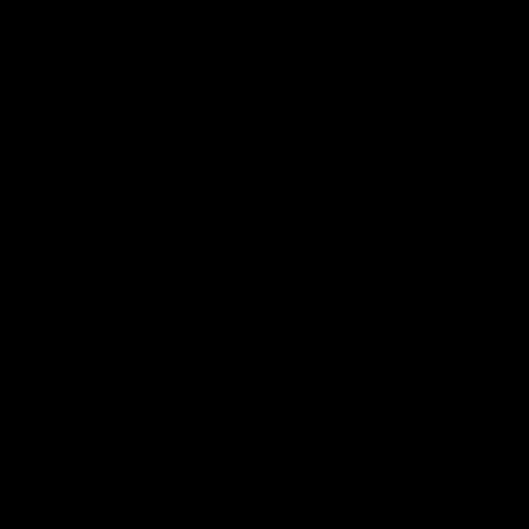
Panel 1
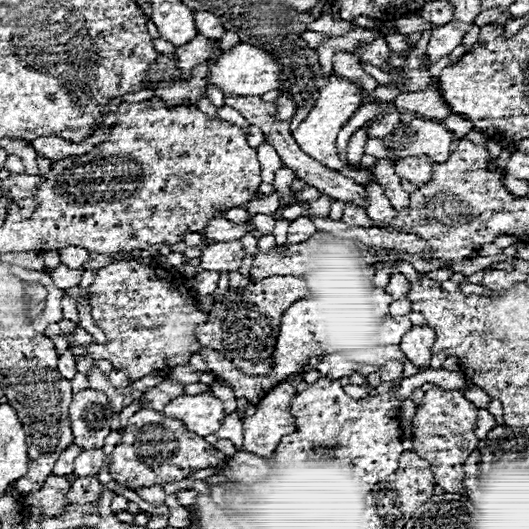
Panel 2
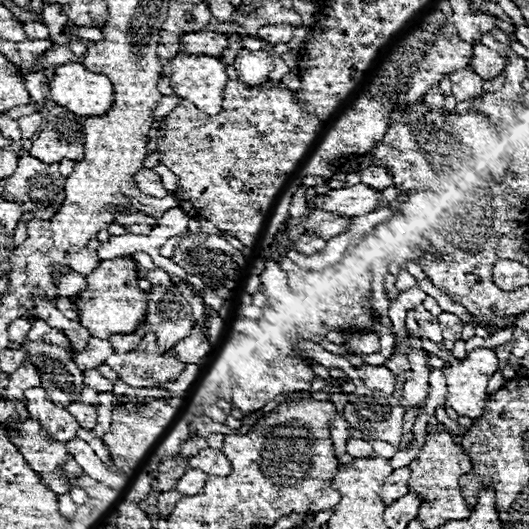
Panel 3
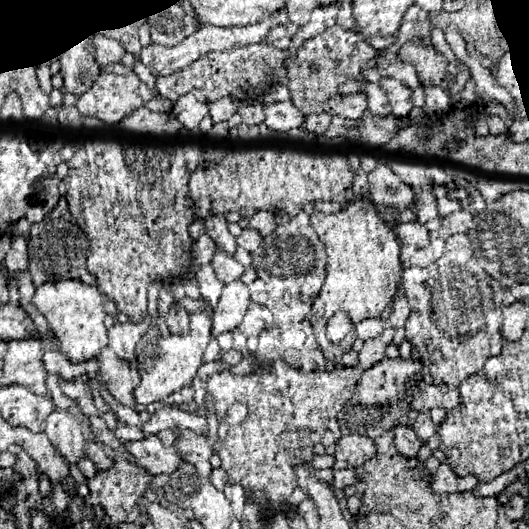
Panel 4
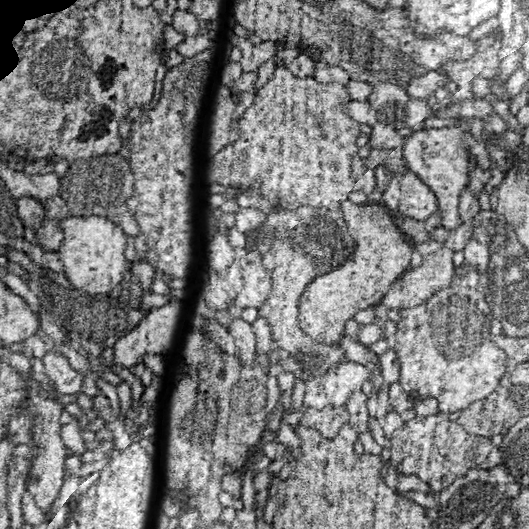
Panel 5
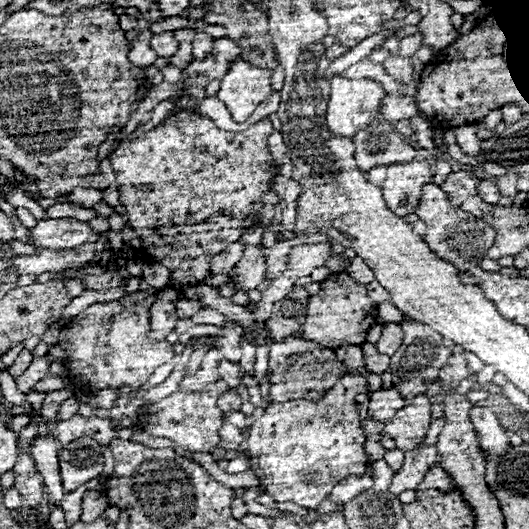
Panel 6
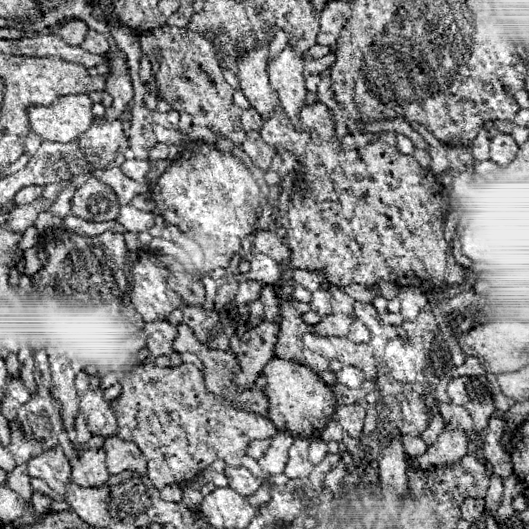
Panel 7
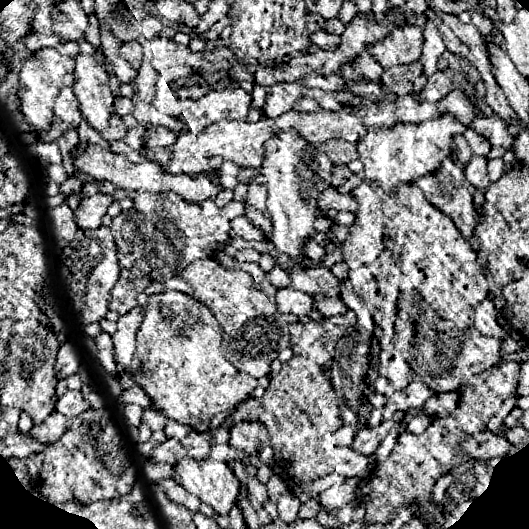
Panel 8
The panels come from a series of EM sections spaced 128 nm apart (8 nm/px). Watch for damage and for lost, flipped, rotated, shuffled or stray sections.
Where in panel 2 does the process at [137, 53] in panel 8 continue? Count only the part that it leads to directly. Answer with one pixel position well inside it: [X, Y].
[523, 167]

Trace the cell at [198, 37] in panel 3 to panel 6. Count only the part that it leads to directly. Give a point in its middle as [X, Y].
[219, 61]

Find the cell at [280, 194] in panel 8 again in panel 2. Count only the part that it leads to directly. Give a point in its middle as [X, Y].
[337, 102]

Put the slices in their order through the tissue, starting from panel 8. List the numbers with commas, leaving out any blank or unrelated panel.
8, 4, 5, 2, 7, 6, 3

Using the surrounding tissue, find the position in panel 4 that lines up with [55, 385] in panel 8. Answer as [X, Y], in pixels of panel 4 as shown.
[521, 312]

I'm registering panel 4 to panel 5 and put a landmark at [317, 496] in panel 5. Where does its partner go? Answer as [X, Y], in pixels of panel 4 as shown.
[383, 520]

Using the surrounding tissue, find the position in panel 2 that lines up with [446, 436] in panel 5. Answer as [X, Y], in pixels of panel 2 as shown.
[432, 445]

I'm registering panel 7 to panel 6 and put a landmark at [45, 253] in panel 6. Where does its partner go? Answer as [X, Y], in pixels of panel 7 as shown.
[273, 108]

